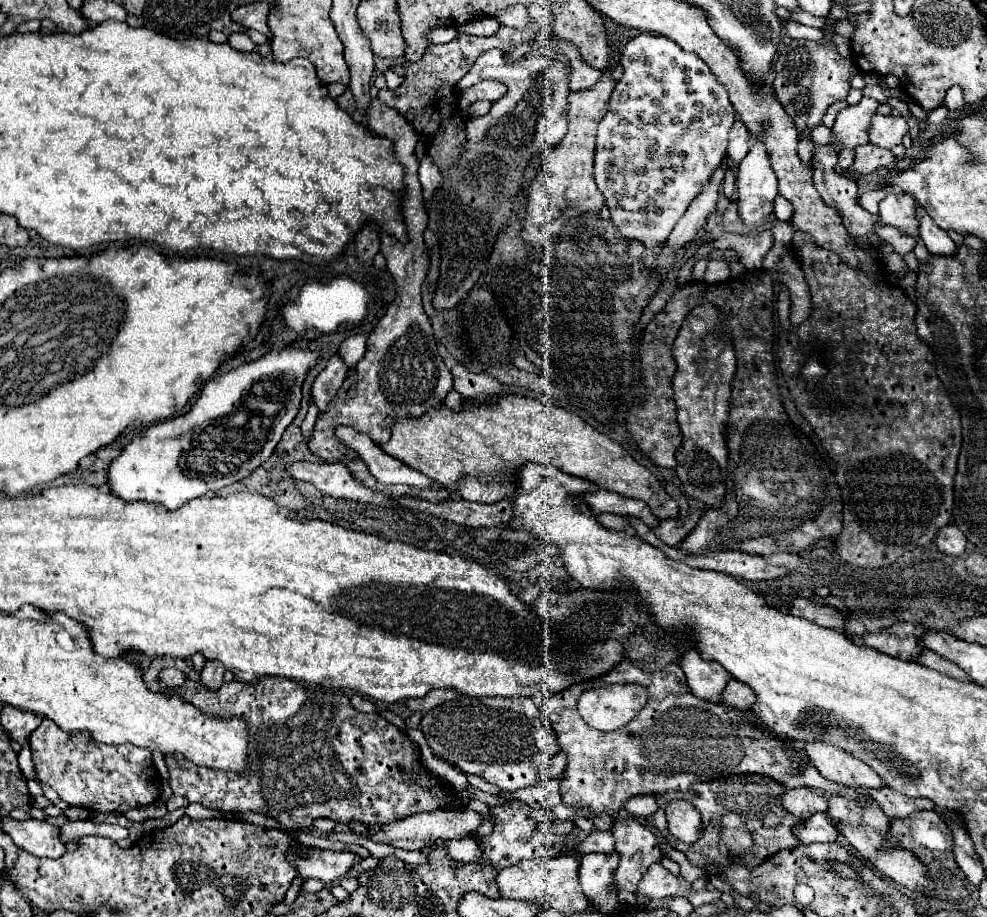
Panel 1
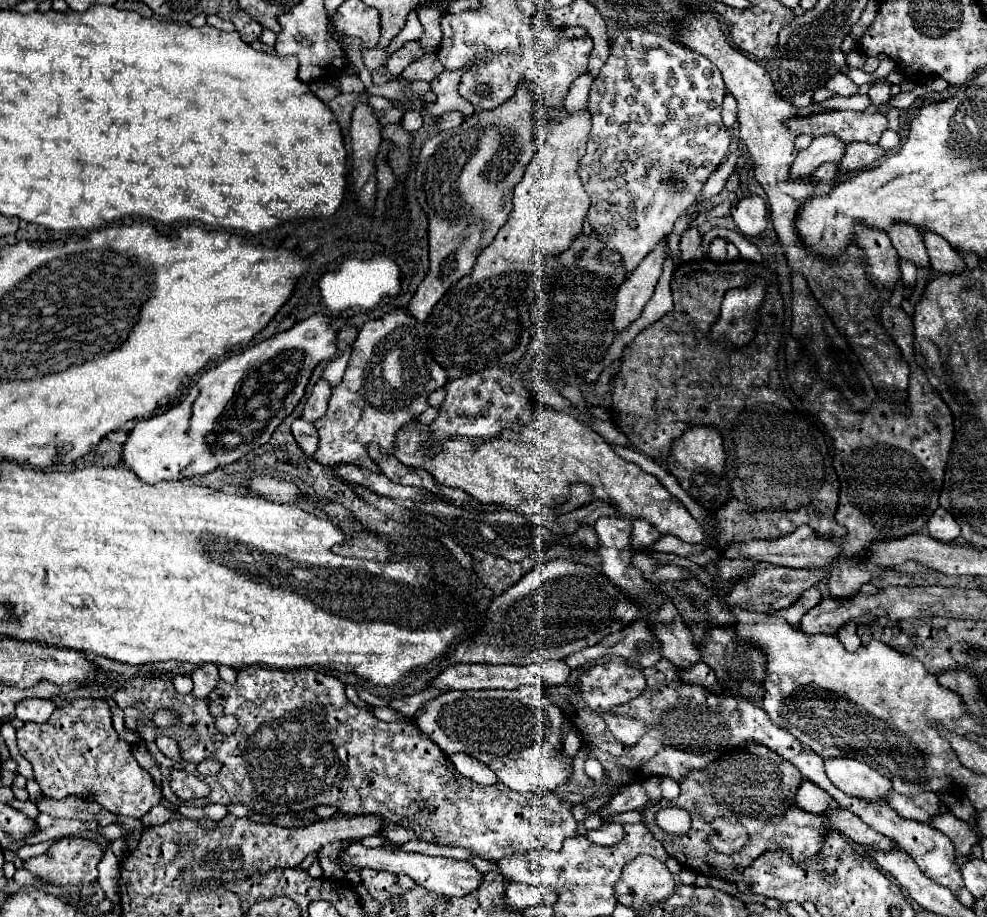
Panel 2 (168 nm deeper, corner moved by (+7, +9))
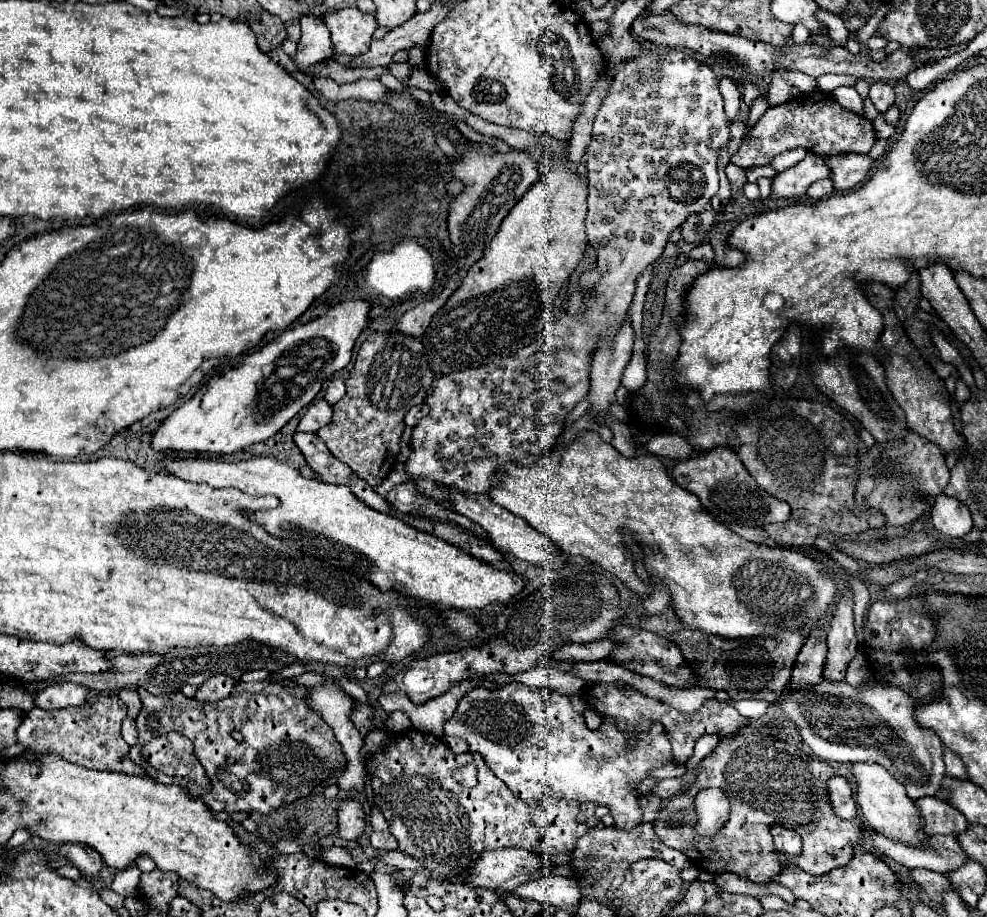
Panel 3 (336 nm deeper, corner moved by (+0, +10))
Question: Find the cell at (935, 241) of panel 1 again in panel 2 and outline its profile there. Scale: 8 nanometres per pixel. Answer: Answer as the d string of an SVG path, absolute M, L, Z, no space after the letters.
M925 226L919 232L925 240L933 272L963 272L965 262L961 260L959 252L943 236L927 230Z

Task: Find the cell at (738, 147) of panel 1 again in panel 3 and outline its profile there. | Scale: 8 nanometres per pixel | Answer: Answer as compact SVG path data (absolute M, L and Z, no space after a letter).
M724 77L720 81L720 95L724 99L724 111L726 111L728 119L734 121L738 115L738 109L740 109L740 91L738 91L736 83L732 79Z

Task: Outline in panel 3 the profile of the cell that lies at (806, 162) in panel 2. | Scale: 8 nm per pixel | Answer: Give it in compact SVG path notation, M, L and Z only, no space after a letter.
M806 153L806 157L776 175L772 181L772 199L800 199L806 195L810 183L826 179L830 175L830 169L826 167L826 159L822 155Z

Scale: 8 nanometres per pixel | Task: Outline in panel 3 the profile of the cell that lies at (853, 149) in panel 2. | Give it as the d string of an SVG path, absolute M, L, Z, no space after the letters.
M846 153L828 157L826 165L830 167L830 179L834 183L834 189L848 191L866 179L872 167L872 159L868 155Z

